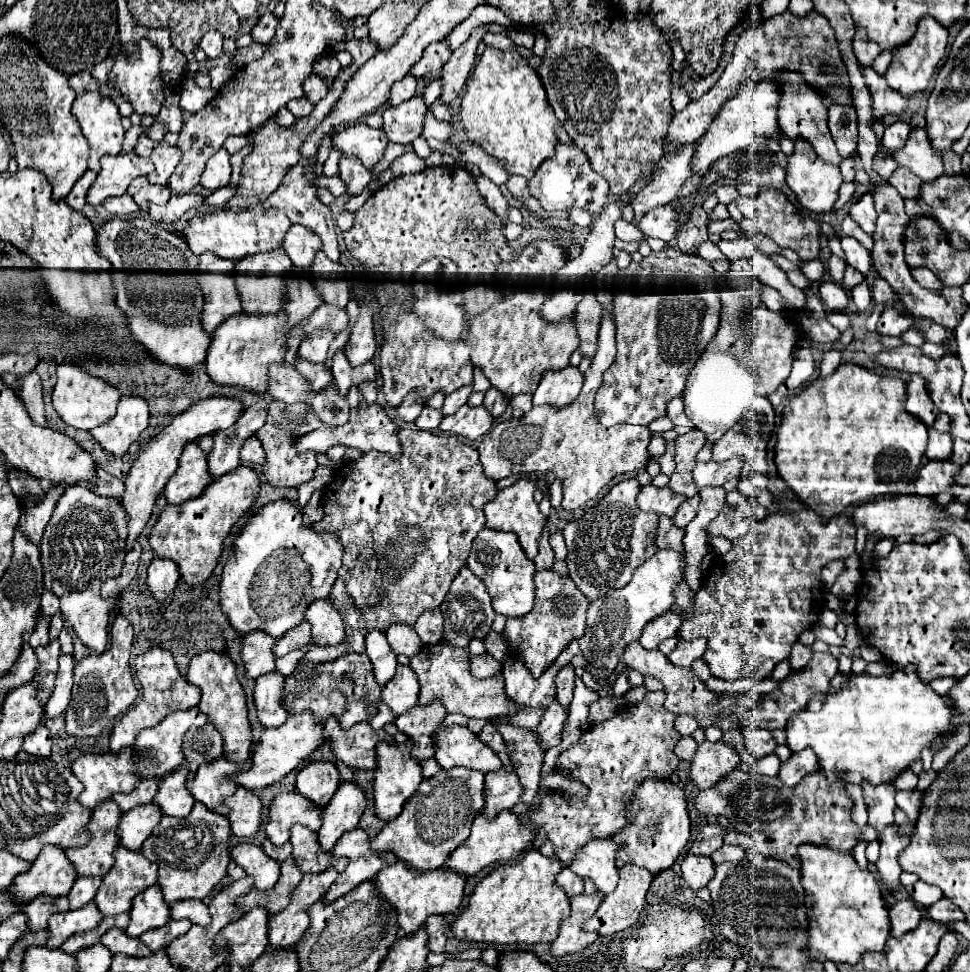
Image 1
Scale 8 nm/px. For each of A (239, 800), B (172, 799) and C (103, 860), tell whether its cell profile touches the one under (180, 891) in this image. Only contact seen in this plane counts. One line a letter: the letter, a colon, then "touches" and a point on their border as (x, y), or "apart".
A: touches (229, 824)
B: touches (181, 817)
C: apart

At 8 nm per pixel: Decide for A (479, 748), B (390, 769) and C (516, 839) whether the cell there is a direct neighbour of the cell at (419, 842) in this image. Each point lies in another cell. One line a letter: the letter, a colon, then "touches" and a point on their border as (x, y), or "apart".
A: touches (466, 767)
B: touches (406, 801)
C: touches (464, 842)

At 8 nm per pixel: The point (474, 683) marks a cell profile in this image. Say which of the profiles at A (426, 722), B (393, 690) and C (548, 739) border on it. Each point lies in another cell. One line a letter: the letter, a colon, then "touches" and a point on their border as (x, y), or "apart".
A: touches (432, 700)
B: touches (417, 680)
C: touches (541, 719)

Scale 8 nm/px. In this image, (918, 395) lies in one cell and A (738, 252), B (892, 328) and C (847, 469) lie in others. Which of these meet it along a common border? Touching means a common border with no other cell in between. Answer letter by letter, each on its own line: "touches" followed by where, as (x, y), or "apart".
A: apart
B: apart
C: touches (909, 411)

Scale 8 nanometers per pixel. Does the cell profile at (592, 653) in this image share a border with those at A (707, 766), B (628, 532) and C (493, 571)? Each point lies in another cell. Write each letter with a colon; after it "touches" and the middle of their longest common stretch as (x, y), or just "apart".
A: apart
B: touches (629, 581)
C: apart

